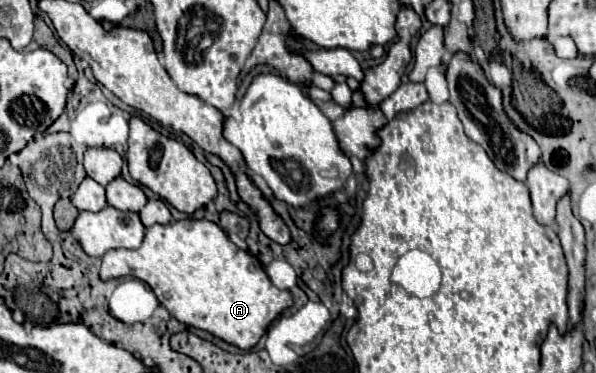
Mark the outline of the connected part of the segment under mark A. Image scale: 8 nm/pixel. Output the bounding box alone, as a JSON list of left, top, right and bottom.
[99,220,293,350]

